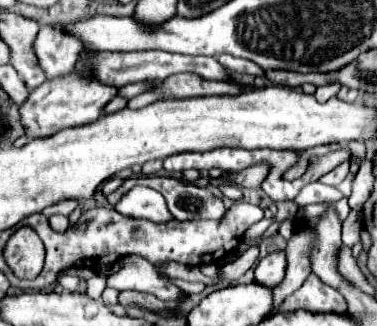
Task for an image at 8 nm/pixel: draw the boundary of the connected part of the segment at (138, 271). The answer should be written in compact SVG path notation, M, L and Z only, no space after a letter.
M125 256L119 260L121 270L111 274L107 279L107 287L117 290L141 290L149 292L161 300L177 300L179 288L149 262L139 256Z

